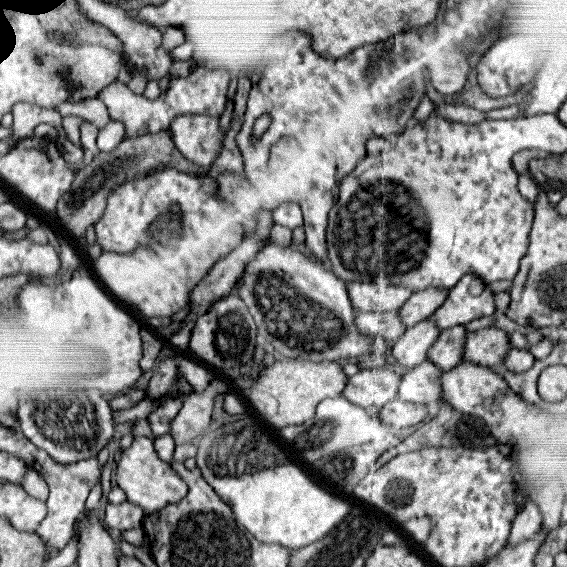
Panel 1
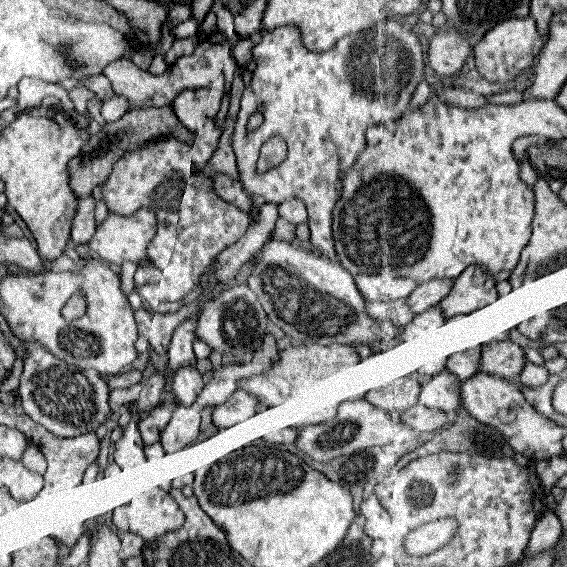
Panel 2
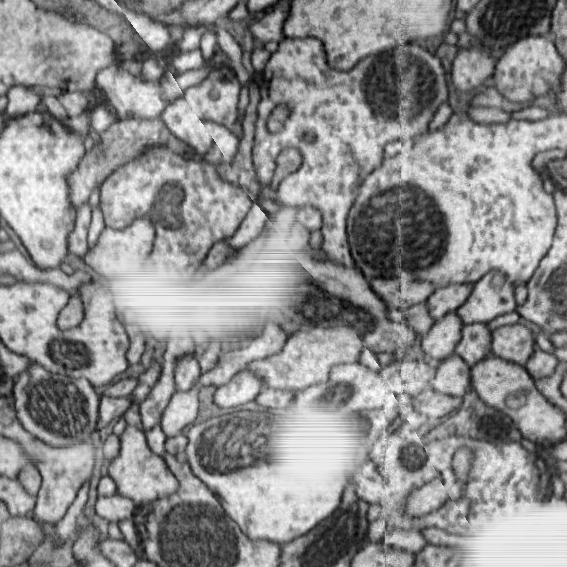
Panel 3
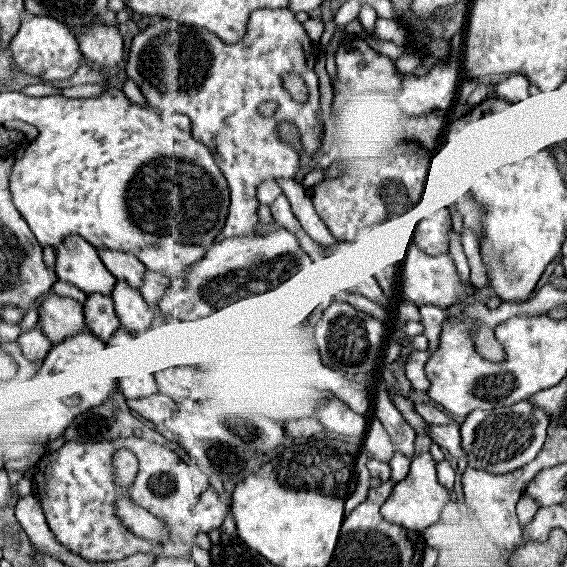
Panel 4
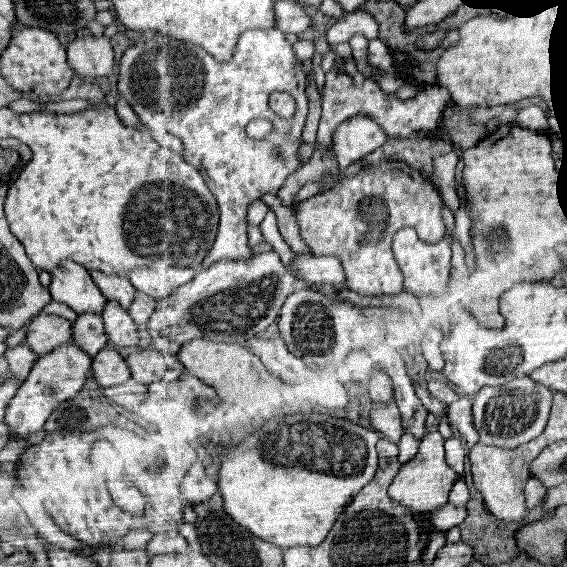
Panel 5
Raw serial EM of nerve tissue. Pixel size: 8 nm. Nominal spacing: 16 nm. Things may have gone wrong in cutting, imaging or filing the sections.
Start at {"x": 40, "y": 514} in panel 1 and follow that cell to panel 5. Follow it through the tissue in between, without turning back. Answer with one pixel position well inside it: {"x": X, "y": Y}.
{"x": 565, "y": 495}

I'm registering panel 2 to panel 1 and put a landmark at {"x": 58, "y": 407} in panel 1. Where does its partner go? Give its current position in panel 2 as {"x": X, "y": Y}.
{"x": 56, "y": 386}

